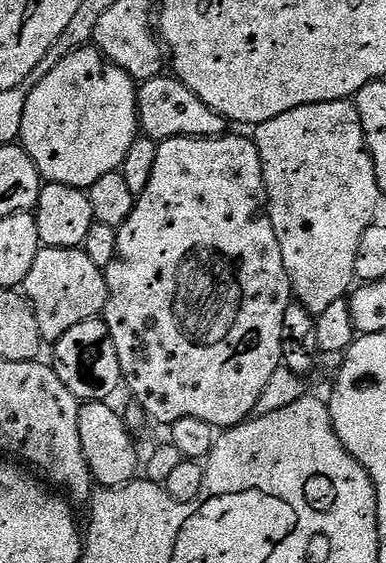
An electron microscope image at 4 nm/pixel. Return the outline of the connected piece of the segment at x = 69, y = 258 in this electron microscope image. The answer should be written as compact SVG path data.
M73 247L40 249L37 261L33 261L33 269L29 269L29 277L25 277L22 290L27 302L35 309L37 325L47 341L61 338L65 333L69 333L69 329L73 329L73 325L81 325L81 321L100 318L107 308L107 276L104 268L93 265L93 261L89 261L83 250Z

